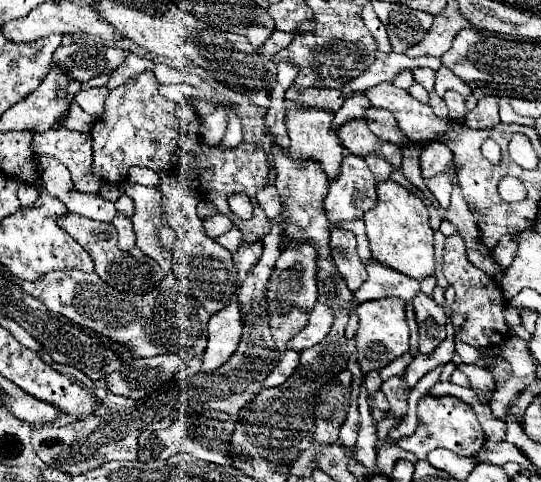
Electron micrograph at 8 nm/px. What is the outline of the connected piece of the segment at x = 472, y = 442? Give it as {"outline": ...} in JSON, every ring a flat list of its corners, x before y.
{"outline":[[426,396,418,402,417,417,416,432,398,440,398,446,416,454,416,458,426,458,426,454,434,448,448,448,450,452,454,452,458,456,474,458,478,454,478,450,484,446,486,438,484,438,482,426,478,424,474,410,458,398]]}

